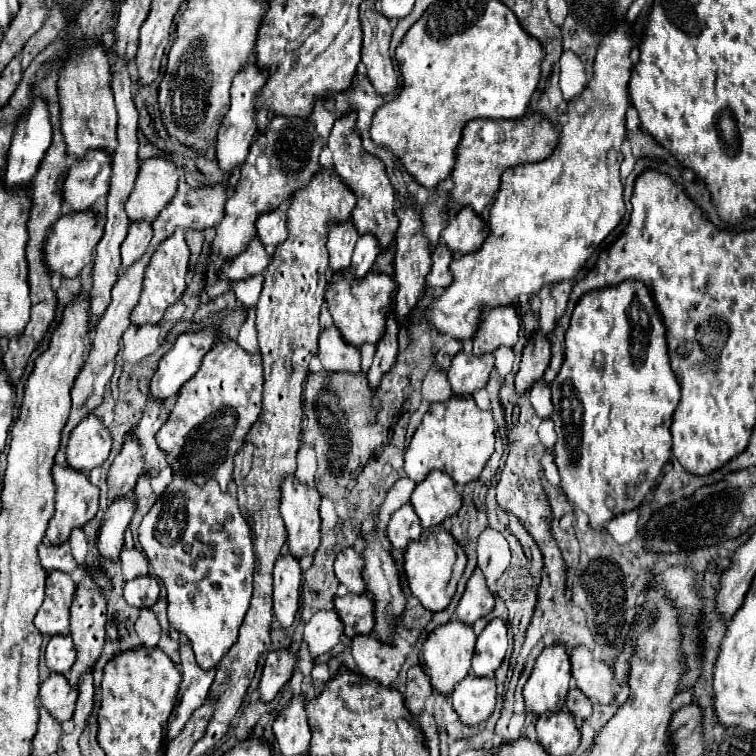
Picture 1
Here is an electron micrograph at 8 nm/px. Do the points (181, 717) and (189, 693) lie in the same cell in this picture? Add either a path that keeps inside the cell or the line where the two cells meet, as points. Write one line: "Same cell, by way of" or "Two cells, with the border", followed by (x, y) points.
Same cell, by way of (186, 705)

